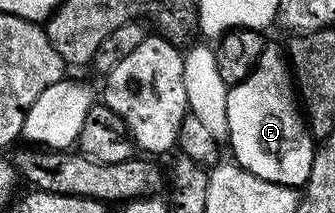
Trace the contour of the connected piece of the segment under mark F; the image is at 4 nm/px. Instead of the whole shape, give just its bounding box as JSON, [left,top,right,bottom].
[226,42,316,188]

